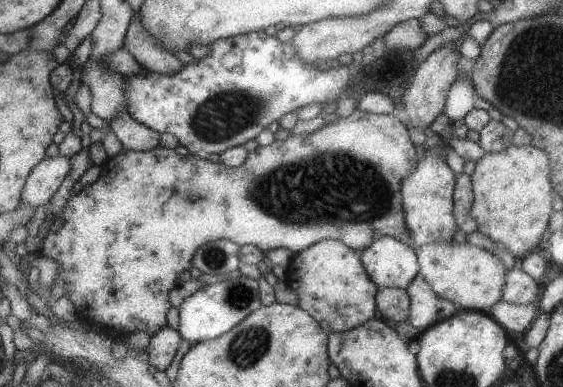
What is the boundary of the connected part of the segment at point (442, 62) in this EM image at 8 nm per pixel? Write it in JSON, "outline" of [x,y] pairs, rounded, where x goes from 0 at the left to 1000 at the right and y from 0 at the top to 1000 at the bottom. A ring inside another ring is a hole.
{"outline":[[[801,111],[780,121],[751,163],[742,168],[742,178],[734,194],[734,209],[716,245],[718,271],[714,279],[719,313],[735,344],[751,344],[753,336],[764,331],[780,297],[789,292],[796,233],[813,204],[812,163],[815,150],[819,150],[817,134],[808,129]]]}

